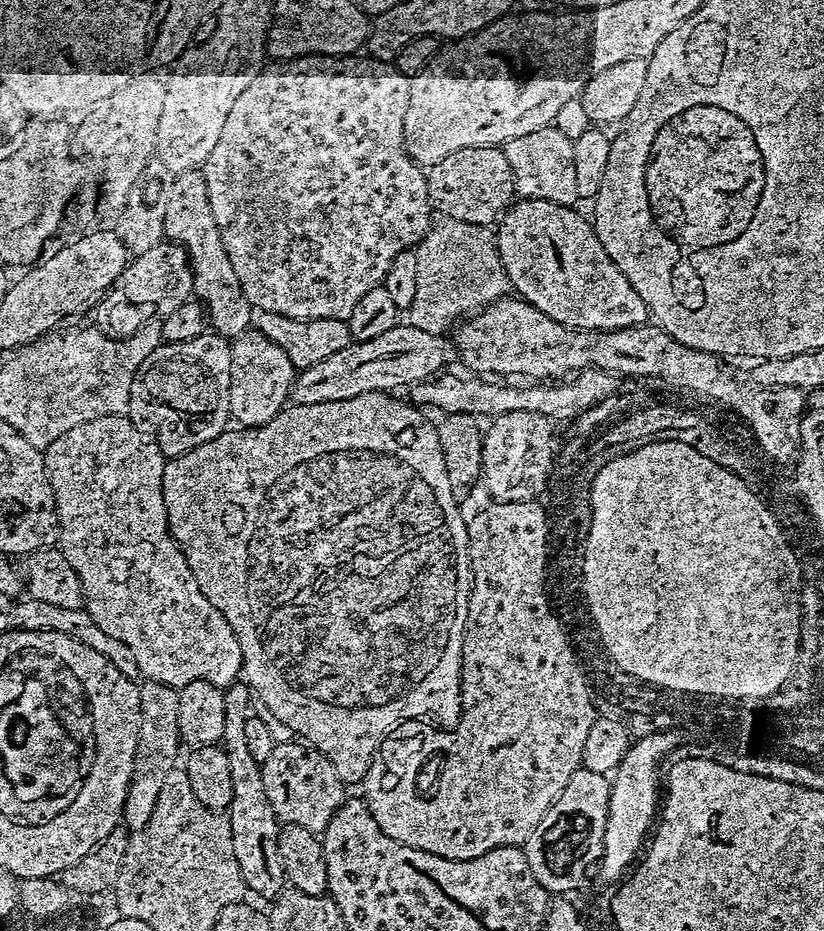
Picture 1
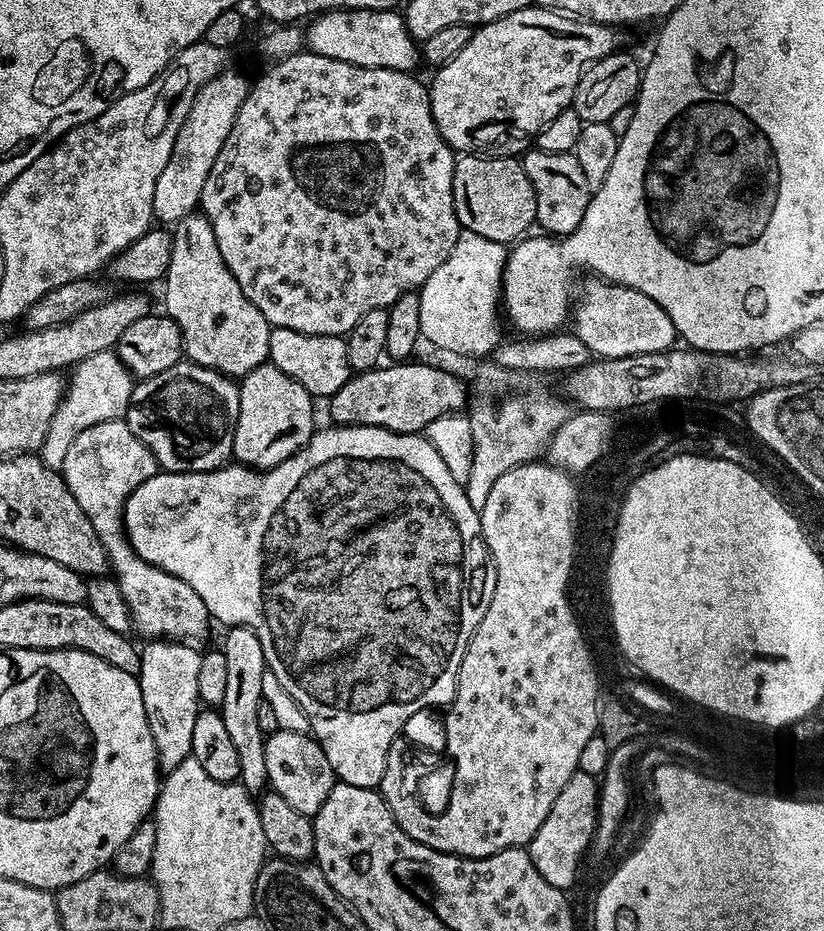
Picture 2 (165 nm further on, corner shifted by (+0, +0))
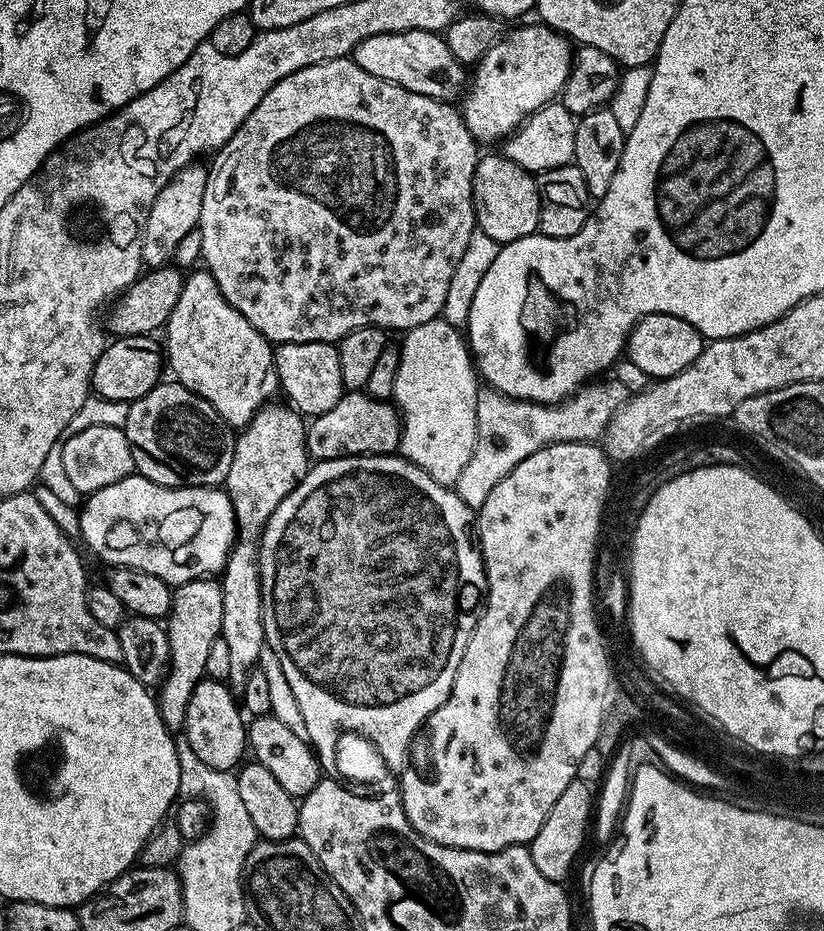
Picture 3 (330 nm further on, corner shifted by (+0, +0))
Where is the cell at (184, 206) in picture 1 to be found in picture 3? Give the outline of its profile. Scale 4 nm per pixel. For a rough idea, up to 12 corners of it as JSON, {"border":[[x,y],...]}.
{"border":[[207,270],[187,273],[166,364],[243,430],[277,395],[274,348]]}

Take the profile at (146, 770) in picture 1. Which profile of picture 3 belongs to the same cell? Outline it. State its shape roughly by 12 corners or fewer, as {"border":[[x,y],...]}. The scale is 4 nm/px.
{"border":[[212,578],[172,589],[170,662],[158,688],[169,732],[183,729],[222,630]]}

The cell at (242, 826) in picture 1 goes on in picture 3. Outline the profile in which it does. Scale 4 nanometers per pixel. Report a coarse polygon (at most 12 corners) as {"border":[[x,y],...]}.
{"border":[[269,402],[237,435],[237,537],[219,581],[227,683],[266,647],[260,536],[310,467],[305,417]]}

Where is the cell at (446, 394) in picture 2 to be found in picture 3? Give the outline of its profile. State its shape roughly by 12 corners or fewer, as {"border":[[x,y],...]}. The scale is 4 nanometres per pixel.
{"border":[[345,391],[307,425],[313,461],[387,456],[400,446],[395,403]]}

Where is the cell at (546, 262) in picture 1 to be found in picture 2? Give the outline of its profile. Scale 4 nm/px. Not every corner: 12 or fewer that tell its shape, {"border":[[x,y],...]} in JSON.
{"border":[[599,278],[570,324],[593,357],[669,351],[678,333],[654,298]]}

